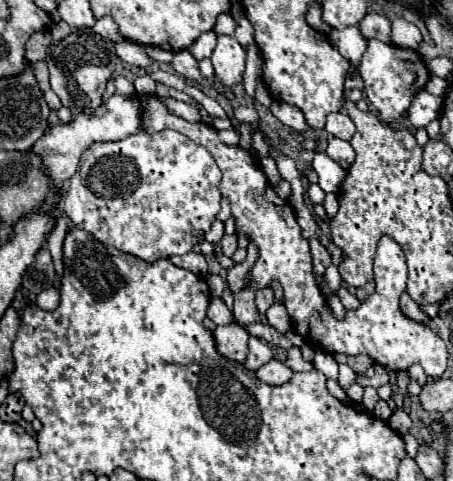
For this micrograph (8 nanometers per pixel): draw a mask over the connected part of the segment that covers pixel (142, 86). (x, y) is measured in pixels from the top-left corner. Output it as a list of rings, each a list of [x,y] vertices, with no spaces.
[[[140,75],[134,79],[134,87],[138,93],[156,93],[156,81],[150,75]]]

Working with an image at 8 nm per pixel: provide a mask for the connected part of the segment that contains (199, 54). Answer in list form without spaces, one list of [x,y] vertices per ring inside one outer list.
[[[206,31],[206,33],[202,33],[202,35],[188,47],[188,51],[200,61],[200,59],[204,59],[204,57],[210,57],[212,51],[214,51],[214,47],[216,47],[216,33],[214,33],[214,31]]]

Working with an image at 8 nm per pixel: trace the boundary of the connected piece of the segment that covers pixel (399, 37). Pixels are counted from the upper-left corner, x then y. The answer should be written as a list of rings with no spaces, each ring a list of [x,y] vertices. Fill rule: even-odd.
[[[404,19],[392,21],[392,43],[396,47],[416,49],[422,43],[422,33],[414,23],[408,23]]]

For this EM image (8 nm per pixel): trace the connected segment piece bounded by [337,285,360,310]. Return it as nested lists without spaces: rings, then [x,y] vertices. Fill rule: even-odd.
[[[344,285],[340,286],[337,295],[346,310],[355,310],[360,305],[360,301],[357,299],[357,297],[351,294],[348,289],[344,287]]]

